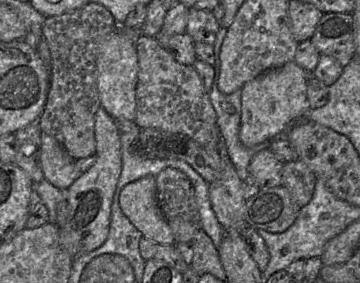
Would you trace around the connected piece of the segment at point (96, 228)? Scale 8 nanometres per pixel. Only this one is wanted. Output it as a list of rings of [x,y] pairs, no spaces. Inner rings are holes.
[[[100,107],[95,115],[95,163],[67,189],[66,200],[58,203],[59,242],[73,259],[101,246],[109,232],[111,204],[122,170],[120,131],[113,118]]]

